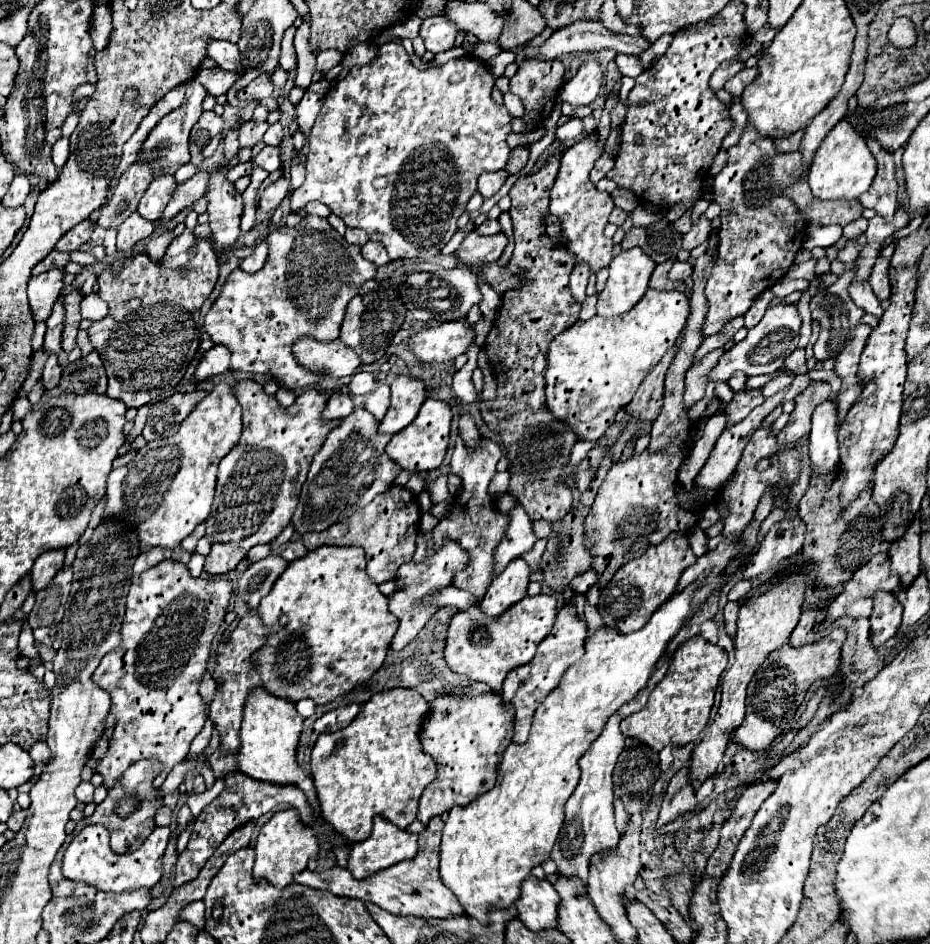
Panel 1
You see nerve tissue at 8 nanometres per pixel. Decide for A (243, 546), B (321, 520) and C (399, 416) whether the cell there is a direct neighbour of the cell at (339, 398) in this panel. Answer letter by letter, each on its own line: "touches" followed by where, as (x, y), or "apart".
A: touches (322, 412)
B: touches (348, 414)
C: apart

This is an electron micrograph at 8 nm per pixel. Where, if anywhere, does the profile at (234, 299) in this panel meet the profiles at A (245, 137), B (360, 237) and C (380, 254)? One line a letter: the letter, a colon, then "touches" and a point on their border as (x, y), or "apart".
A: apart
B: touches (350, 243)
C: touches (367, 259)

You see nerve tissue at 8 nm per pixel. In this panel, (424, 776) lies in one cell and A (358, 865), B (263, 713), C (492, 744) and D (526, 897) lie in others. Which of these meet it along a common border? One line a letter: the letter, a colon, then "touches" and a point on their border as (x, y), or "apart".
A: touches (372, 824)
B: touches (315, 792)
C: touches (428, 755)
D: apart

